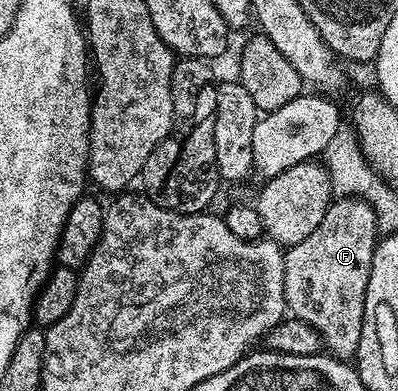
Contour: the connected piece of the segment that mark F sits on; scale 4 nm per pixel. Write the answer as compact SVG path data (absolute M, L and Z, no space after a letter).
M341 197L329 204L315 233L285 251L283 287L288 310L292 318L318 331L324 350L335 359L352 360L359 349L364 298L378 240L372 205L356 197Z

